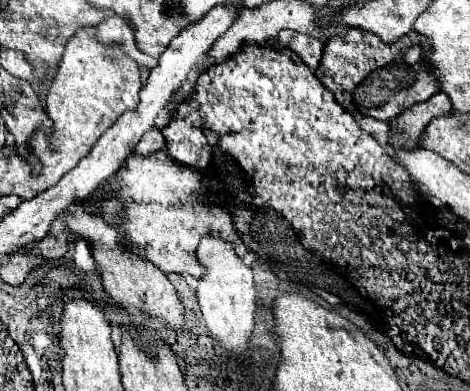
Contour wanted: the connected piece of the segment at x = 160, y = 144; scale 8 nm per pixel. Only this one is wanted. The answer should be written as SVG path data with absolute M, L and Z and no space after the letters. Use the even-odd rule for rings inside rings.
M153 128L153 130L149 130L149 132L141 138L141 142L137 144L135 152L145 156L145 154L151 154L151 152L157 152L157 150L163 150L163 148L165 148L165 140L163 140L163 136L159 134L157 128Z

